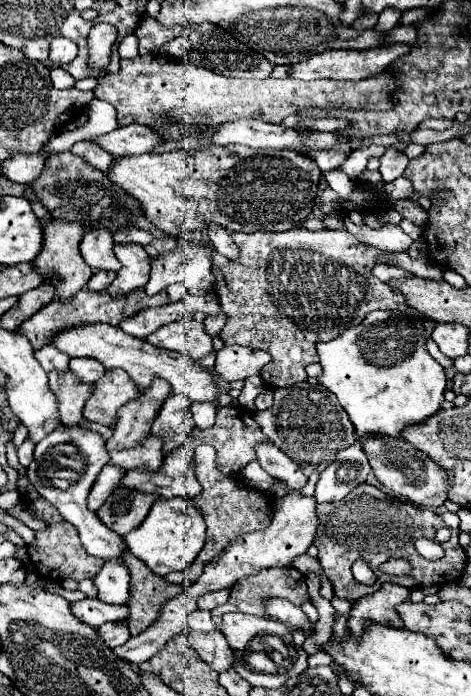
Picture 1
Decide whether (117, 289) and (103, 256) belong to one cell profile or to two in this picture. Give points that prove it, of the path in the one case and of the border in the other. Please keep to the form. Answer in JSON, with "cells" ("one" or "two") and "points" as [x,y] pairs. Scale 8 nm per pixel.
{"cells":"two","points":[[115,244],[115,246],[113,247],[113,251],[116,255],[116,258],[120,261],[121,264],[120,270],[118,270],[118,273],[116,273]]}

